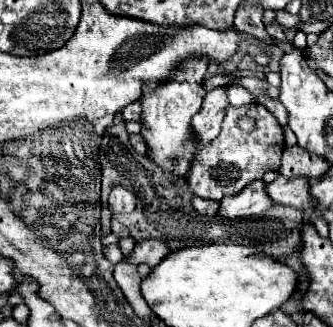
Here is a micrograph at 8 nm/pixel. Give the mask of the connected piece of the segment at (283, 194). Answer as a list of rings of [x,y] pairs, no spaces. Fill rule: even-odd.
[[[283,175],[267,183],[267,195],[277,205],[291,205],[303,211],[309,211],[315,203],[315,199],[309,195],[309,183],[305,179],[287,179]]]

